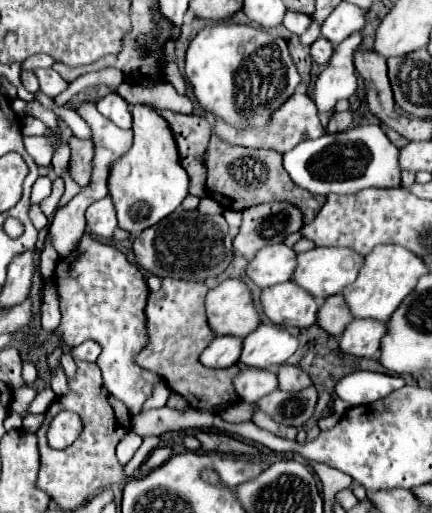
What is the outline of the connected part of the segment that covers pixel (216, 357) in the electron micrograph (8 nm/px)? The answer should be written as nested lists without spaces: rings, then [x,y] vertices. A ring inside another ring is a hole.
[[[216,336],[210,346],[202,352],[200,360],[204,366],[210,368],[230,368],[238,364],[240,354],[244,348],[244,340],[236,336]]]

